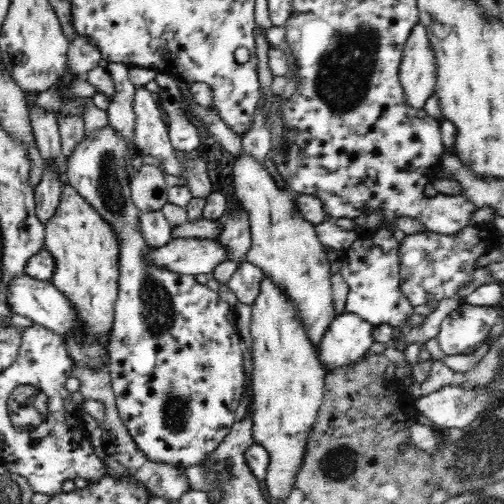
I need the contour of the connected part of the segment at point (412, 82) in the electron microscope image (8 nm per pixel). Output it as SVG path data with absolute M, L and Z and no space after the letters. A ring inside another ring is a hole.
M418 22L404 43L399 77L407 103L422 109L438 80L437 60L431 49L426 27Z

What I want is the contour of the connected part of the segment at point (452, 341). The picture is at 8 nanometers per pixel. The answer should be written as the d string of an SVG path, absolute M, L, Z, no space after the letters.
M462 302L444 318L436 338L446 354L466 354L487 338L498 320L496 308Z

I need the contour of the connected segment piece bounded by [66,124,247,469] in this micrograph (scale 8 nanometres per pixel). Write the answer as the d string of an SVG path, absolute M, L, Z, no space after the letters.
M107 124L100 130L92 130L88 132L73 148L72 154L67 157L66 174L70 185L74 186L78 192L88 203L94 204L94 209L114 227L119 236L120 243L122 243L122 250L120 250L120 274L119 274L119 295L115 304L115 318L113 328L111 330L111 345L109 346L109 375L111 376L111 385L117 398L117 409L120 418L124 421L126 428L129 430L130 436L134 438L138 448L146 454L146 457L152 461L166 462L168 464L177 465L179 469L186 468L186 466L196 465L205 460L208 452L212 452L226 434L232 424L234 424L234 411L238 408L238 404L242 400L244 392L244 380L246 378L246 368L244 359L247 357L244 345L236 327L237 316L234 308L230 307L220 299L218 291L210 289L207 285L203 285L196 281L195 275L180 275L170 272L166 269L156 267L156 265L146 265L141 260L145 253L149 250L149 246L140 235L139 228L139 209L135 206L131 198L131 177L130 164L132 158L136 156L138 151L134 149L134 145L127 142L126 137L111 125Z

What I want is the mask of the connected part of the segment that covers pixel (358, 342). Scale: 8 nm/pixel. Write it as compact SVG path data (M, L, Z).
M354 313L338 316L317 345L318 360L326 372L336 371L358 361L375 341L375 327Z

